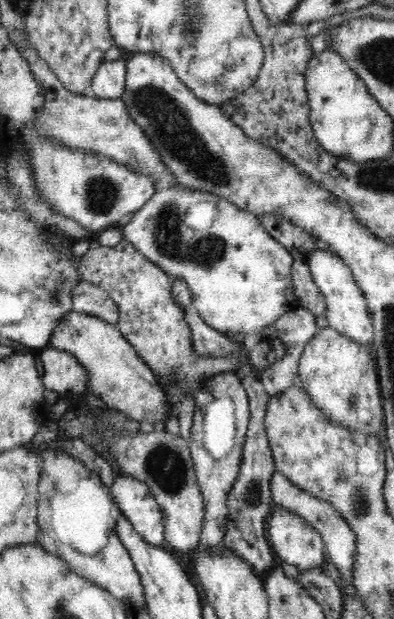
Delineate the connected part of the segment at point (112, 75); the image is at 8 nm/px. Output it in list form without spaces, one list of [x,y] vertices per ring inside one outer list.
[[[125,57],[116,61],[102,61],[90,85],[90,93],[100,99],[123,96],[126,84]]]

